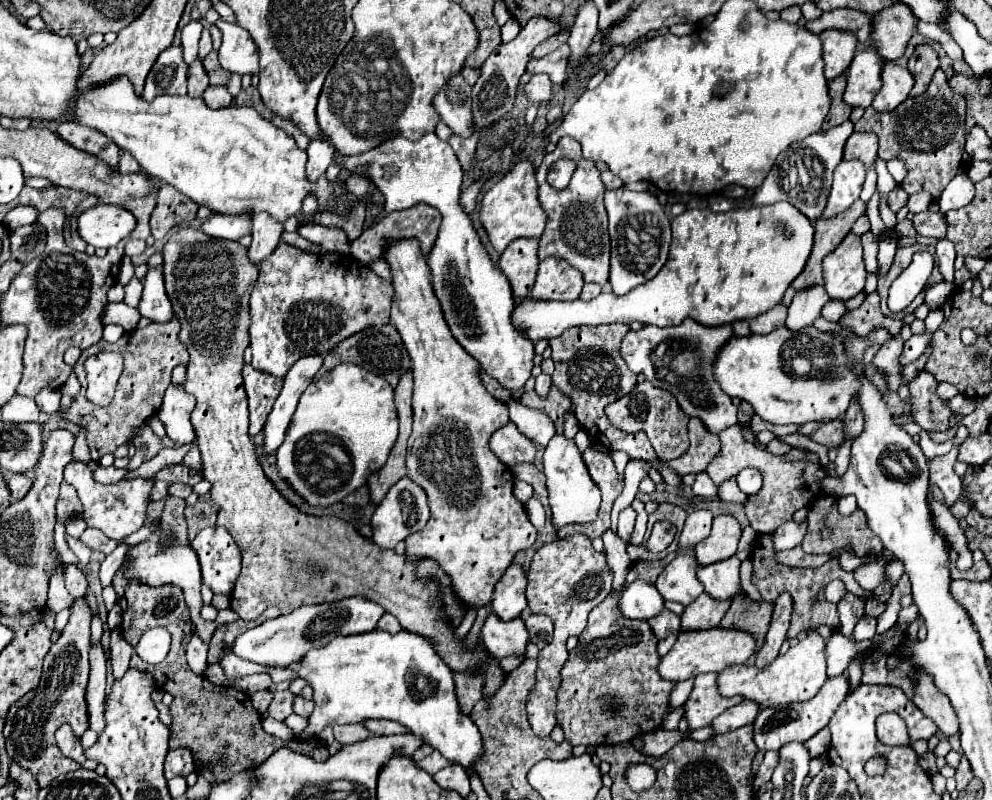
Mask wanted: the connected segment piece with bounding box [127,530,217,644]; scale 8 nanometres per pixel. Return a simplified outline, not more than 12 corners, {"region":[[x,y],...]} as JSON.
{"region":[[159,530],[131,552],[127,578],[175,584],[195,634],[217,628],[201,618],[201,570],[191,546],[161,546]]}

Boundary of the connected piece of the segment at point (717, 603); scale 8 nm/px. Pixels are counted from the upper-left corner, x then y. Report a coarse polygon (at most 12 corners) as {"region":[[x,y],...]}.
{"region":[[701,594],[681,614],[683,630],[713,628],[731,600]]}

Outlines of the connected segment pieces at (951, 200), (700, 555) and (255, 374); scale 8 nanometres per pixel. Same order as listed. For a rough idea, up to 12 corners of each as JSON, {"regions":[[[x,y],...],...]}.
{"regions":[[[967,174],[955,176],[939,198],[943,214],[973,200]],[[715,516],[709,538],[695,546],[707,566],[735,556],[741,526]],[[251,364],[243,380],[251,414],[249,434],[265,426],[281,380]]]}

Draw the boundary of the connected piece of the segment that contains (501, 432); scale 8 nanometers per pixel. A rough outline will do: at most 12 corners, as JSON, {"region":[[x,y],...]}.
{"region":[[513,422],[489,446],[505,466],[533,464],[535,444]]}

